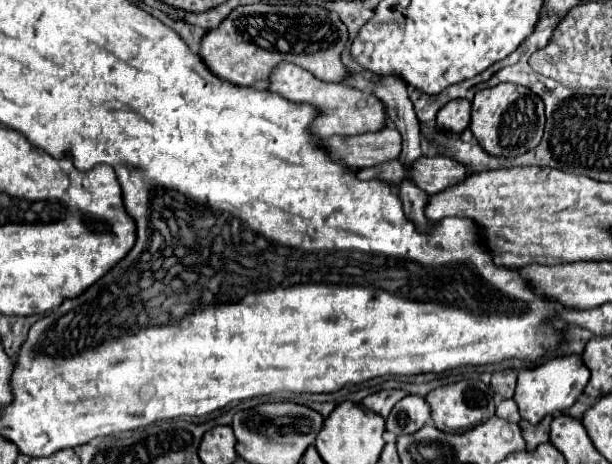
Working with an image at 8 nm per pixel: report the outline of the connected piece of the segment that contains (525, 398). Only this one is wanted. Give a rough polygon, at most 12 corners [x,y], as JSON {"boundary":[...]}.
{"boundary":[[579,355],[521,369],[513,399],[537,425],[589,381]]}

